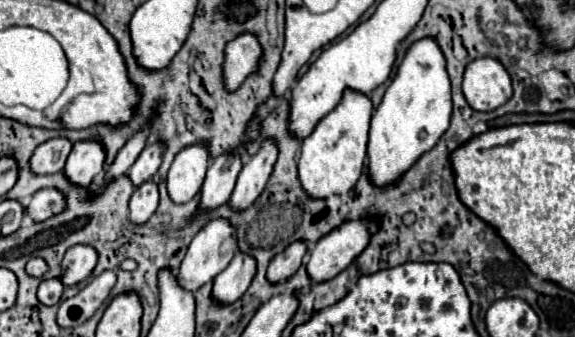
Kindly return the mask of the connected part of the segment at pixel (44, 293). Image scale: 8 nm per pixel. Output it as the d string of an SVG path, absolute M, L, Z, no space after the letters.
M43 278L41 286L39 286L39 292L37 292L37 298L39 298L41 304L53 306L53 304L59 302L61 292L63 292L61 278Z

